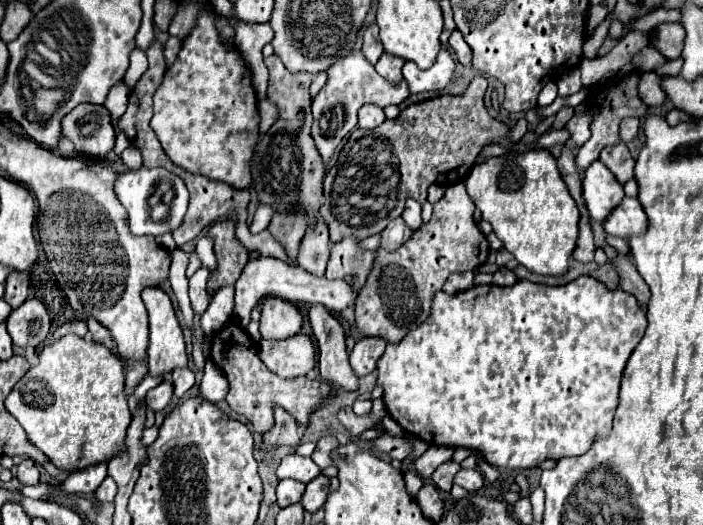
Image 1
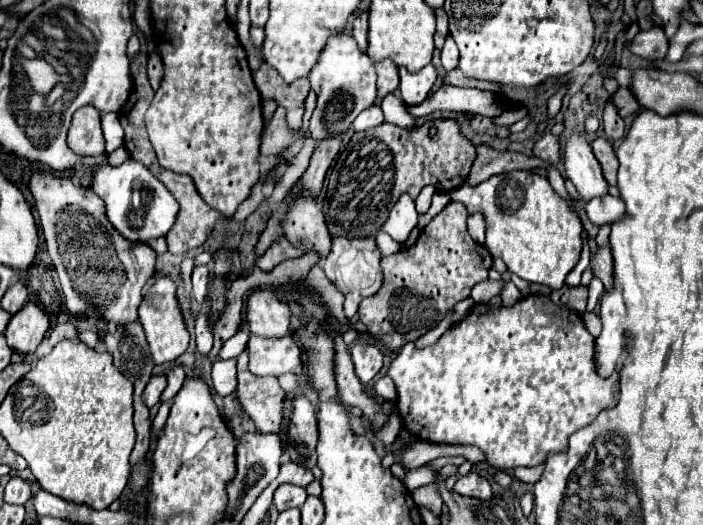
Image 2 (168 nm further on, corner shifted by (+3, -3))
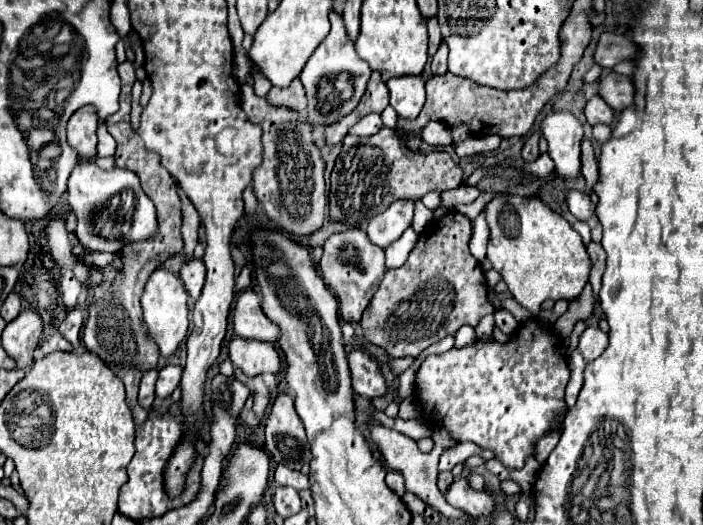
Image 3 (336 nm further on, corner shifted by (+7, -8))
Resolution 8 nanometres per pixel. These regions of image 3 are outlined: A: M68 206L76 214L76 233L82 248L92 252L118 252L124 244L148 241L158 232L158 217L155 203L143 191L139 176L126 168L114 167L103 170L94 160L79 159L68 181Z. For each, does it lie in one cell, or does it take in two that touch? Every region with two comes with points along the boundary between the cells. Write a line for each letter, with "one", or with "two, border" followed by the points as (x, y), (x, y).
A: one

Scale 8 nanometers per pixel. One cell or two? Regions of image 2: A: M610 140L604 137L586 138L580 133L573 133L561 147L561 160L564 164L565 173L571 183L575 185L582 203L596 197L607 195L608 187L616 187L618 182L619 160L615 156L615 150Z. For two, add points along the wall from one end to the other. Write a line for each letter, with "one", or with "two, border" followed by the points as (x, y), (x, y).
A: two, border (590, 141), (592, 153), (598, 162), (604, 180), (609, 185)

